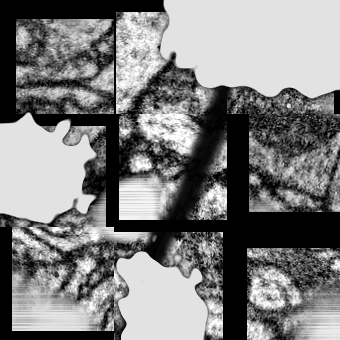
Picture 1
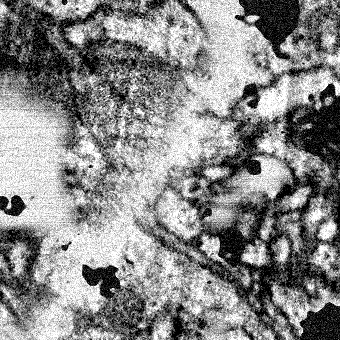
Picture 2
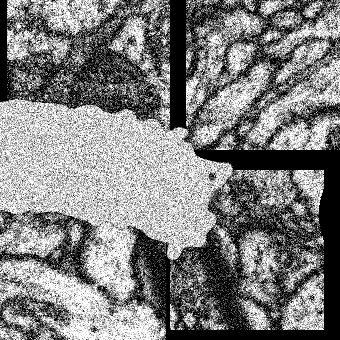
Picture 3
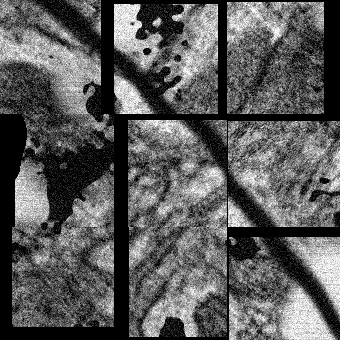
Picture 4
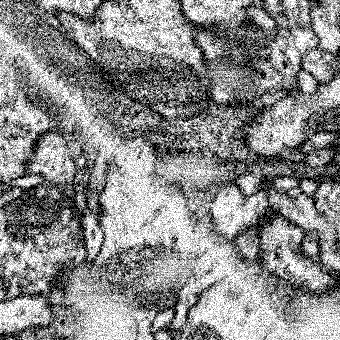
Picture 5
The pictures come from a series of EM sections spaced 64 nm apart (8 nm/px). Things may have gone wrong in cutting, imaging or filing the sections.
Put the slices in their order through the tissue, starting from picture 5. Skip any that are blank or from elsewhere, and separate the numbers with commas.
5, 4, 3, 2, 1

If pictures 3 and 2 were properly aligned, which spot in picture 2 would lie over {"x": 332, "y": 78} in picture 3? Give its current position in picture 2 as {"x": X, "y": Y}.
{"x": 195, "y": 278}

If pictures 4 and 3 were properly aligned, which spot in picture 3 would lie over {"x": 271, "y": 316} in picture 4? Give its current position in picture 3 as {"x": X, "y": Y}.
{"x": 201, "y": 315}

